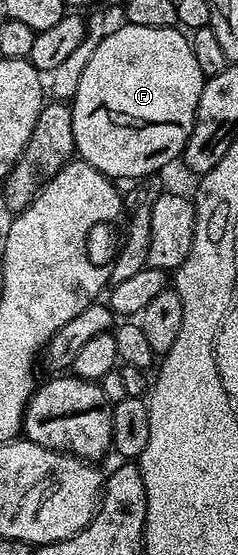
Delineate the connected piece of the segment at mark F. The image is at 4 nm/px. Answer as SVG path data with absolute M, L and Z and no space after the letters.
M121 24L121 29L105 32L104 37L94 47L94 56L86 63L86 71L82 71L82 79L78 83L78 91L70 99L72 118L74 119L74 143L79 160L90 167L102 171L113 179L120 177L148 177L159 169L164 169L172 160L179 158L190 139L190 131L194 127L194 119L198 111L198 99L202 95L202 87L206 80L202 67L198 67L198 59L194 59L191 40L179 28L142 27L141 25Z

